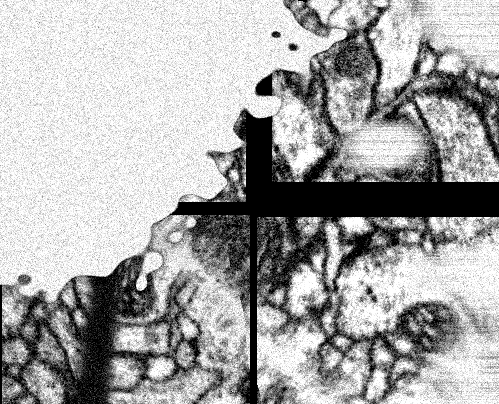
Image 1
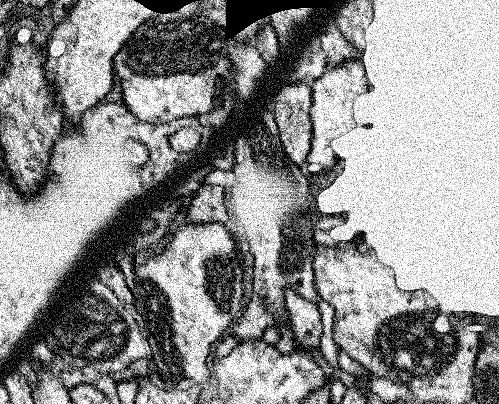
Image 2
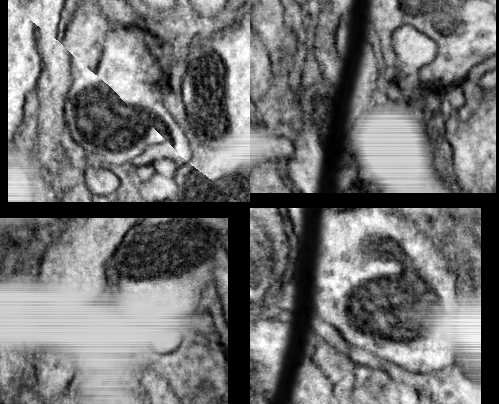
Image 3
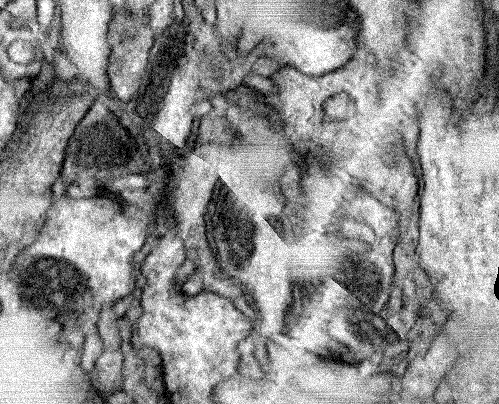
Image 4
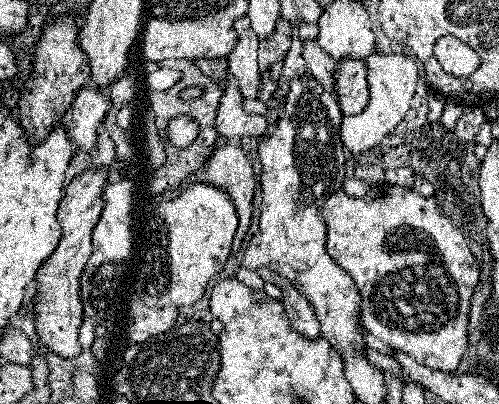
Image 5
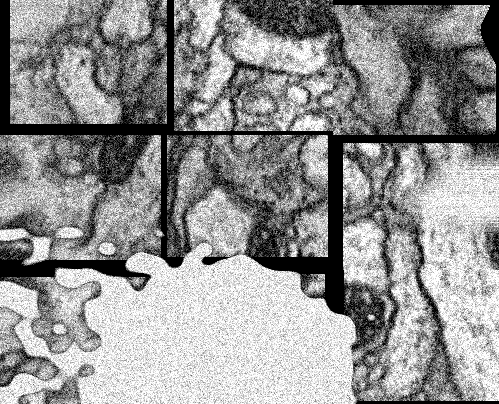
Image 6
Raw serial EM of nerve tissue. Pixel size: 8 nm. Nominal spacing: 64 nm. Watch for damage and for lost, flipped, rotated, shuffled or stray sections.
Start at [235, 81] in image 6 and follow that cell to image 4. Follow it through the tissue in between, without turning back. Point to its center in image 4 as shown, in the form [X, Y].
[265, 66]

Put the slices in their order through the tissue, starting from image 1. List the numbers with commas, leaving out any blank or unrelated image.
1, 4, 2, 3, 5, 6

